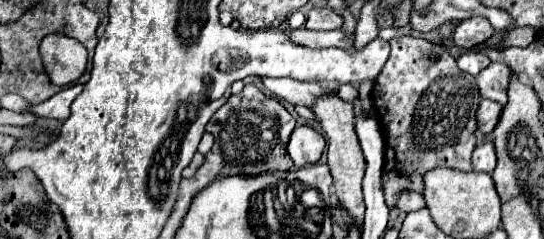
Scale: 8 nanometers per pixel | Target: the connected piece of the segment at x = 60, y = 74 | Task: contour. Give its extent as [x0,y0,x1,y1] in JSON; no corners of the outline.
[39,33,87,86]

